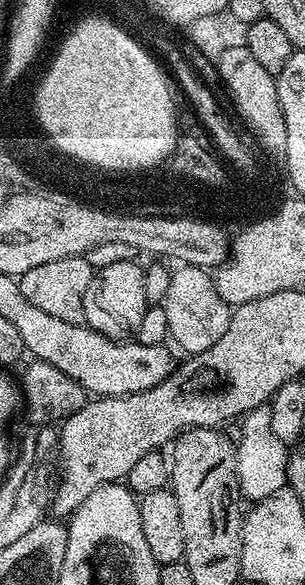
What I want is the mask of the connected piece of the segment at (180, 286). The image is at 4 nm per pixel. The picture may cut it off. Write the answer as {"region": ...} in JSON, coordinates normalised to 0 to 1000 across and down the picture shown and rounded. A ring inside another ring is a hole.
{"region":[[[639,451],[600,453],[587,470],[577,470],[577,479],[554,485],[531,523],[544,530],[544,545],[557,549],[554,576],[567,583],[577,579],[580,597],[607,595],[607,603],[616,605],[662,602],[702,591],[728,571],[741,569],[764,532],[721,508],[705,477]]]}

